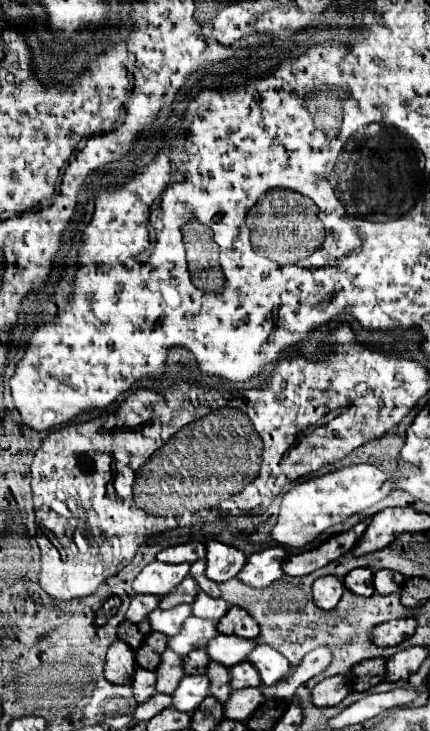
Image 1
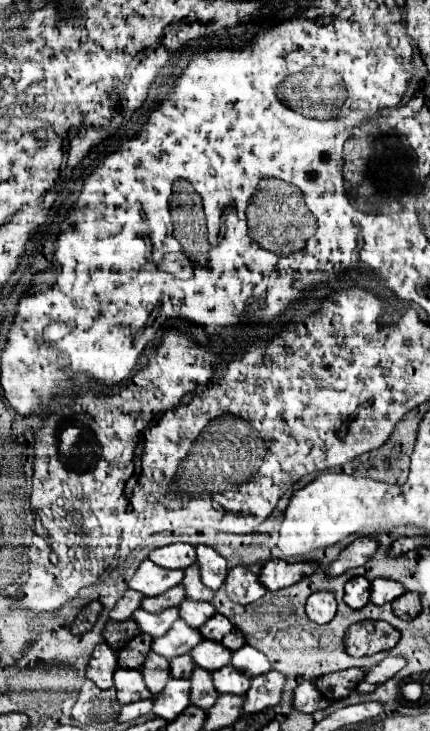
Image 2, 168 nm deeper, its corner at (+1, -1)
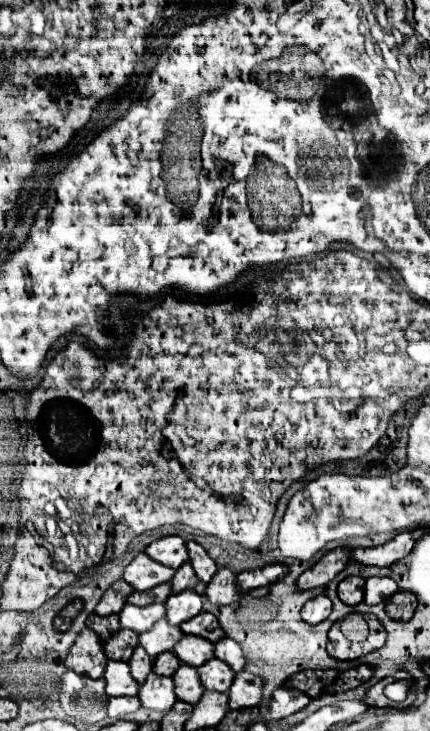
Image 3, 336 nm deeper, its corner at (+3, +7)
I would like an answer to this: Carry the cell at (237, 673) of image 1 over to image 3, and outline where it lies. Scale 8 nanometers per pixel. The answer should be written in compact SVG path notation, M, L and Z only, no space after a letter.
M212 658L198 668L198 676L206 690L226 692L226 688L230 688L234 680L234 670L228 664L222 664L222 660Z

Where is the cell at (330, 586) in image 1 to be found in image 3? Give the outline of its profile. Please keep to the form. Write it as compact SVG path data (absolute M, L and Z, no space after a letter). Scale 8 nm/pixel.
M316 596L304 604L302 620L306 620L308 624L320 624L330 616L330 610L332 610L330 598L328 596Z

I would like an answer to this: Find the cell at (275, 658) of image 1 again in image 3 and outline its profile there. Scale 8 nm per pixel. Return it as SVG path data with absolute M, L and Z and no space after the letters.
M220 638L214 644L214 656L220 658L222 662L226 662L234 672L244 670L244 656L242 650L238 648L238 644L232 638Z

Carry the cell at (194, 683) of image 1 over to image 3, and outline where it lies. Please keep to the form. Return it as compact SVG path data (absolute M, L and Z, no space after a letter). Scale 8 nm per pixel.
M150 672L148 678L146 678L146 682L138 690L138 700L140 700L140 704L144 708L168 712L172 708L172 704L176 702L172 678L158 676L158 674Z

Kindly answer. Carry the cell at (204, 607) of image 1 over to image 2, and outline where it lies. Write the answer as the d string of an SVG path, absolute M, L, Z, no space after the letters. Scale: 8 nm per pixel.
M184 600L180 606L180 618L186 620L192 628L200 628L206 620L210 620L216 610L210 602L196 602L196 600Z

